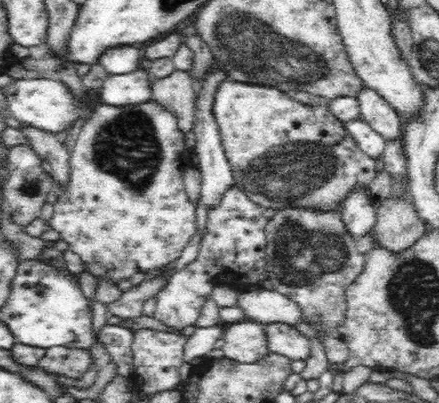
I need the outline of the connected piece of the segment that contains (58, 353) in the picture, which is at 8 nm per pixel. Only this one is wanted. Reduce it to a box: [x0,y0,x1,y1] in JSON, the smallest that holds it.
[38,347,93,379]

